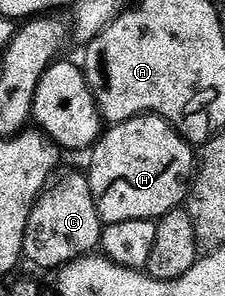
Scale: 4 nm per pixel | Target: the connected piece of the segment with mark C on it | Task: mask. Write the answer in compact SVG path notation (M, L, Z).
M72 173L56 187L51 186L37 198L25 216L21 232L21 252L34 264L59 268L93 252L101 242L102 220L97 213L87 176Z

